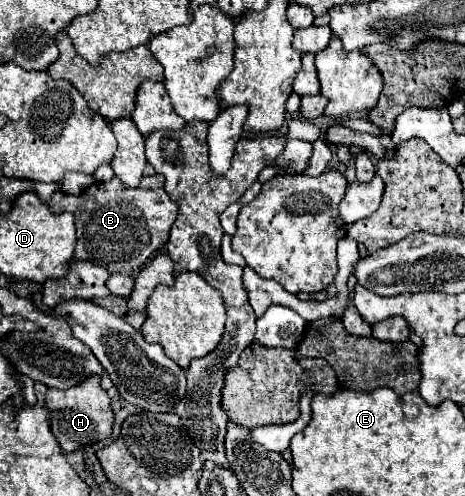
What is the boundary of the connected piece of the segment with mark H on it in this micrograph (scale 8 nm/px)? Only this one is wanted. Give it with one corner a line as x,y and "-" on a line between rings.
91,375
81,385
71,389
47,389
45,405
51,411
51,429
57,437
61,449
65,453
75,451
79,447
97,443
101,439
107,439
111,435
113,425
113,411
111,411
111,399
109,395
99,387
99,377

